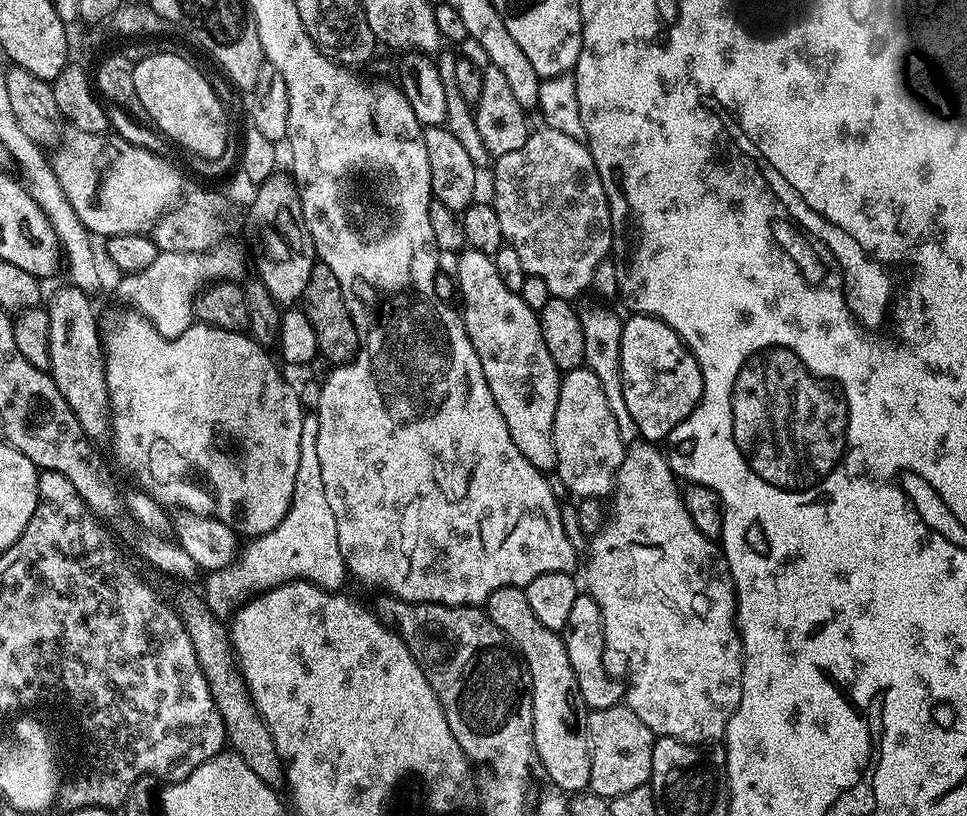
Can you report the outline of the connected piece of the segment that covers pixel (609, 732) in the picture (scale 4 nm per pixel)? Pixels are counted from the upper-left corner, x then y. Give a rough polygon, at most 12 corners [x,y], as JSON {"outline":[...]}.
{"outline":[[621,702],[588,712],[596,796],[652,779],[656,736]]}

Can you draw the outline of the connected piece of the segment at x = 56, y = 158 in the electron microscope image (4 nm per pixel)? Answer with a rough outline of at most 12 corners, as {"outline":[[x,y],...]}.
{"outline":[[76,132],[50,156],[96,238],[144,232],[181,195],[162,157]]}

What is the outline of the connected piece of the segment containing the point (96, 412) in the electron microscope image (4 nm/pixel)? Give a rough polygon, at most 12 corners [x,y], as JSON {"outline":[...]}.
{"outline":[[89,293],[46,304],[54,386],[84,433],[109,429],[102,328]]}

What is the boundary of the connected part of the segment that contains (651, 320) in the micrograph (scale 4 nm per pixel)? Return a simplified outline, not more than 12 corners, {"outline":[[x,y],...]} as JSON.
{"outline":[[666,322],[621,330],[636,431],[664,442],[700,404],[702,370]]}

